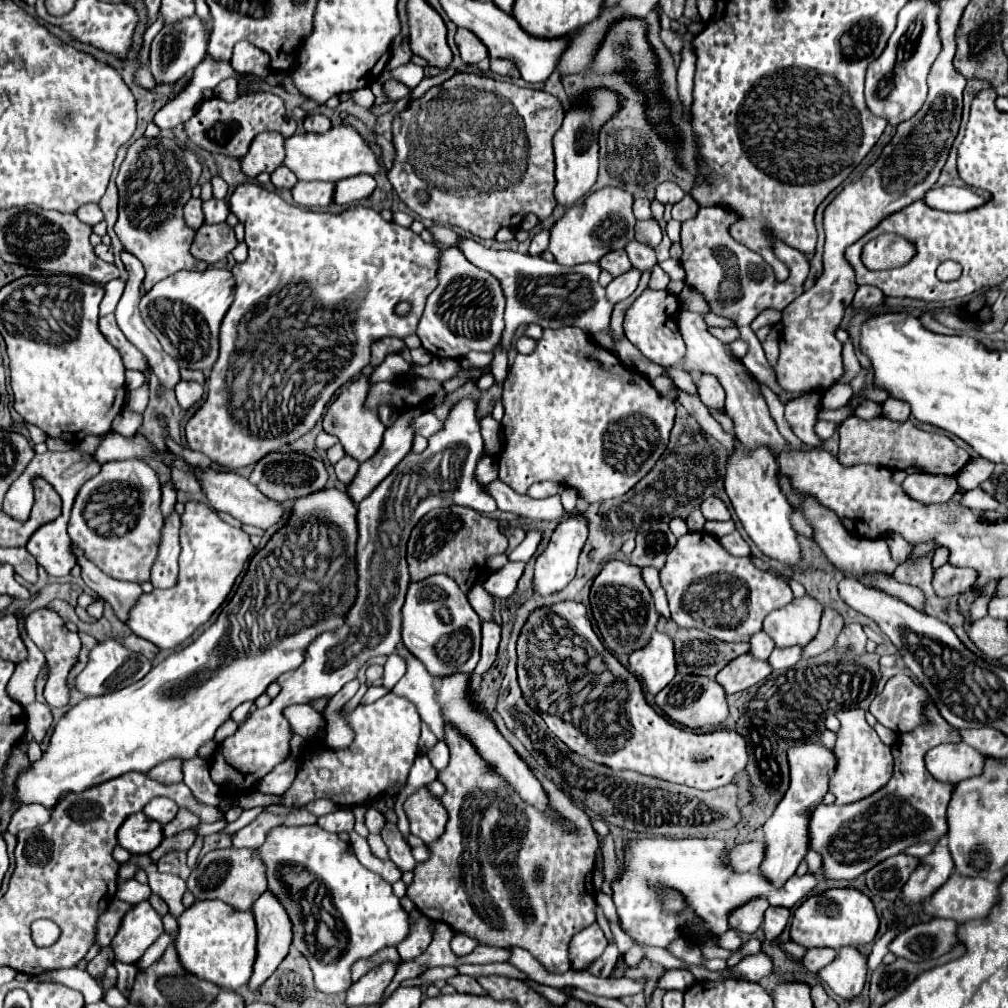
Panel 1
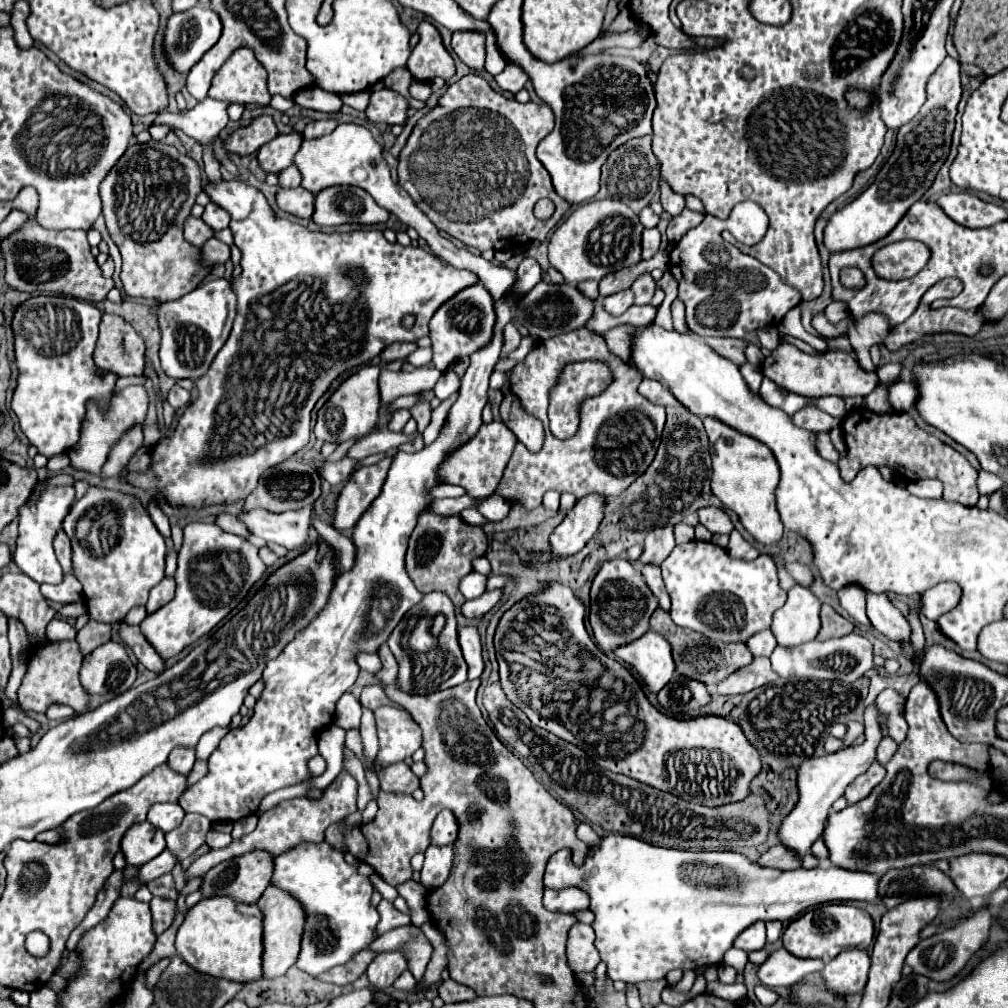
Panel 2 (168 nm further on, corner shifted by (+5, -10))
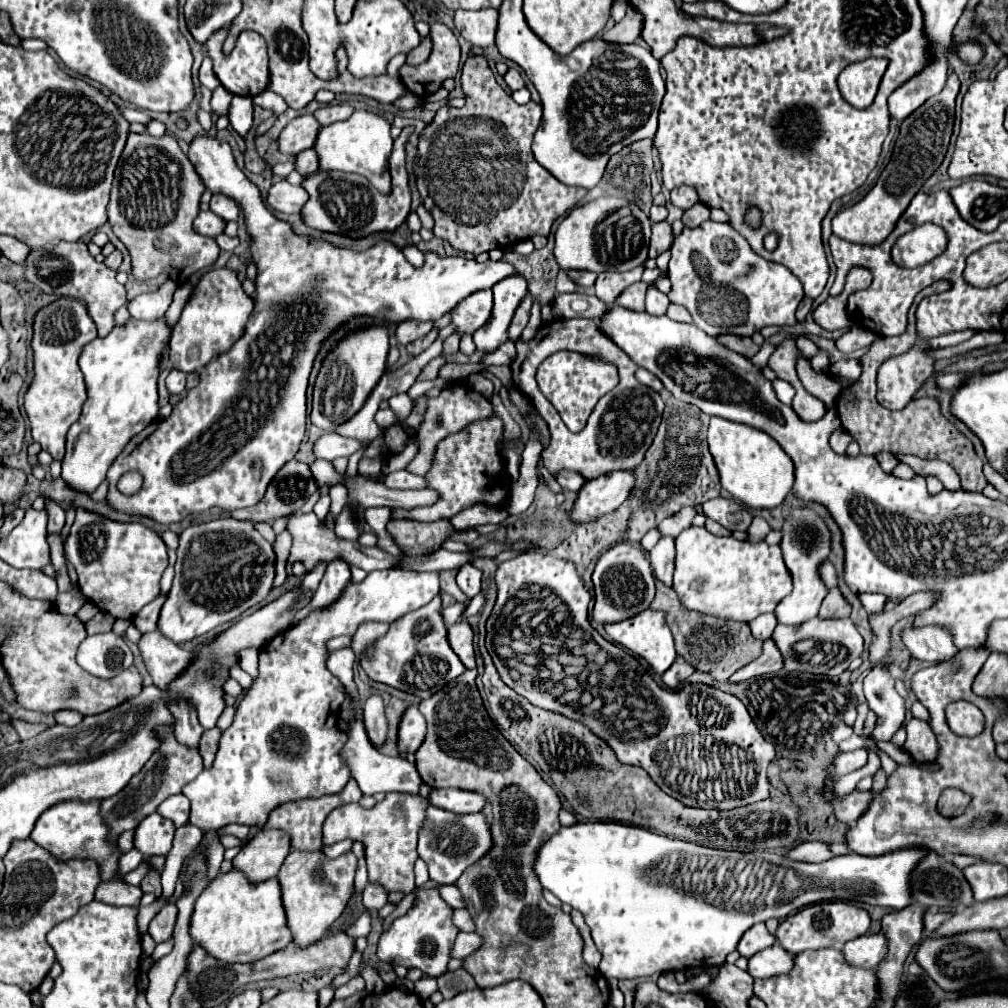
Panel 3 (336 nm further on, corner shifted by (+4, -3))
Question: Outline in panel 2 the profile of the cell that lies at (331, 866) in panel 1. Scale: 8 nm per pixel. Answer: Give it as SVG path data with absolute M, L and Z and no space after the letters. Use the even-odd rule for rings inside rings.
M302 843L274 859L272 883L294 895L306 911L306 929L302 937L302 951L296 967L320 975L336 965L344 965L374 941L374 929L380 921L372 907L372 885L368 877L360 875L356 867L344 861L344 853L328 843Z

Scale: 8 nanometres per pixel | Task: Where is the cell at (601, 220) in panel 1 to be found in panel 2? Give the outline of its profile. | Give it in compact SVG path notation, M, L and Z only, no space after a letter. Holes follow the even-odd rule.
M614 199L592 201L592 203L576 207L568 215L568 219L552 233L552 239L548 245L548 259L550 259L552 267L556 267L564 275L566 283L580 283L584 279L600 281L604 275L608 275L612 271L618 271L618 269L624 269L624 267L630 267L630 265L636 265L638 261L642 261L642 257L640 257L642 229L644 227L640 225L638 215L628 205L614 201Z

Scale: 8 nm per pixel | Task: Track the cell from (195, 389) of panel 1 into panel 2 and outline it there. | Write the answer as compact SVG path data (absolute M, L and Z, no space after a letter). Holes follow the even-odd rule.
M172 385L172 389L168 391L168 399L166 399L174 409L180 409L184 405L188 405L190 401L190 391L178 387L178 385Z

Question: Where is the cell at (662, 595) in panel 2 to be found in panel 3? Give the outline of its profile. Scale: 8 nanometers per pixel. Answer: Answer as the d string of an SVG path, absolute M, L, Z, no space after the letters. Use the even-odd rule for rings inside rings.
M661 538L653 550L649 550L649 562L657 580L665 586L671 586L673 580L673 538Z

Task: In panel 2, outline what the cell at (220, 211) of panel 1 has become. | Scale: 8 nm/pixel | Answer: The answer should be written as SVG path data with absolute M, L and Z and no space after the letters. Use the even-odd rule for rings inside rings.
M208 203L208 205L206 205L202 219L204 219L214 231L226 229L226 227L230 225L230 215L228 215L222 207L218 207L216 203Z

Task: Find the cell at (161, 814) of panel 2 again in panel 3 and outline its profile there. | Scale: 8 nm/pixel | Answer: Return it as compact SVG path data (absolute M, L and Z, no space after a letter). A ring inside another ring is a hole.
M183 794L169 796L169 800L159 804L157 814L161 814L167 820L171 820L175 826L187 824L187 820L189 820L189 800Z

